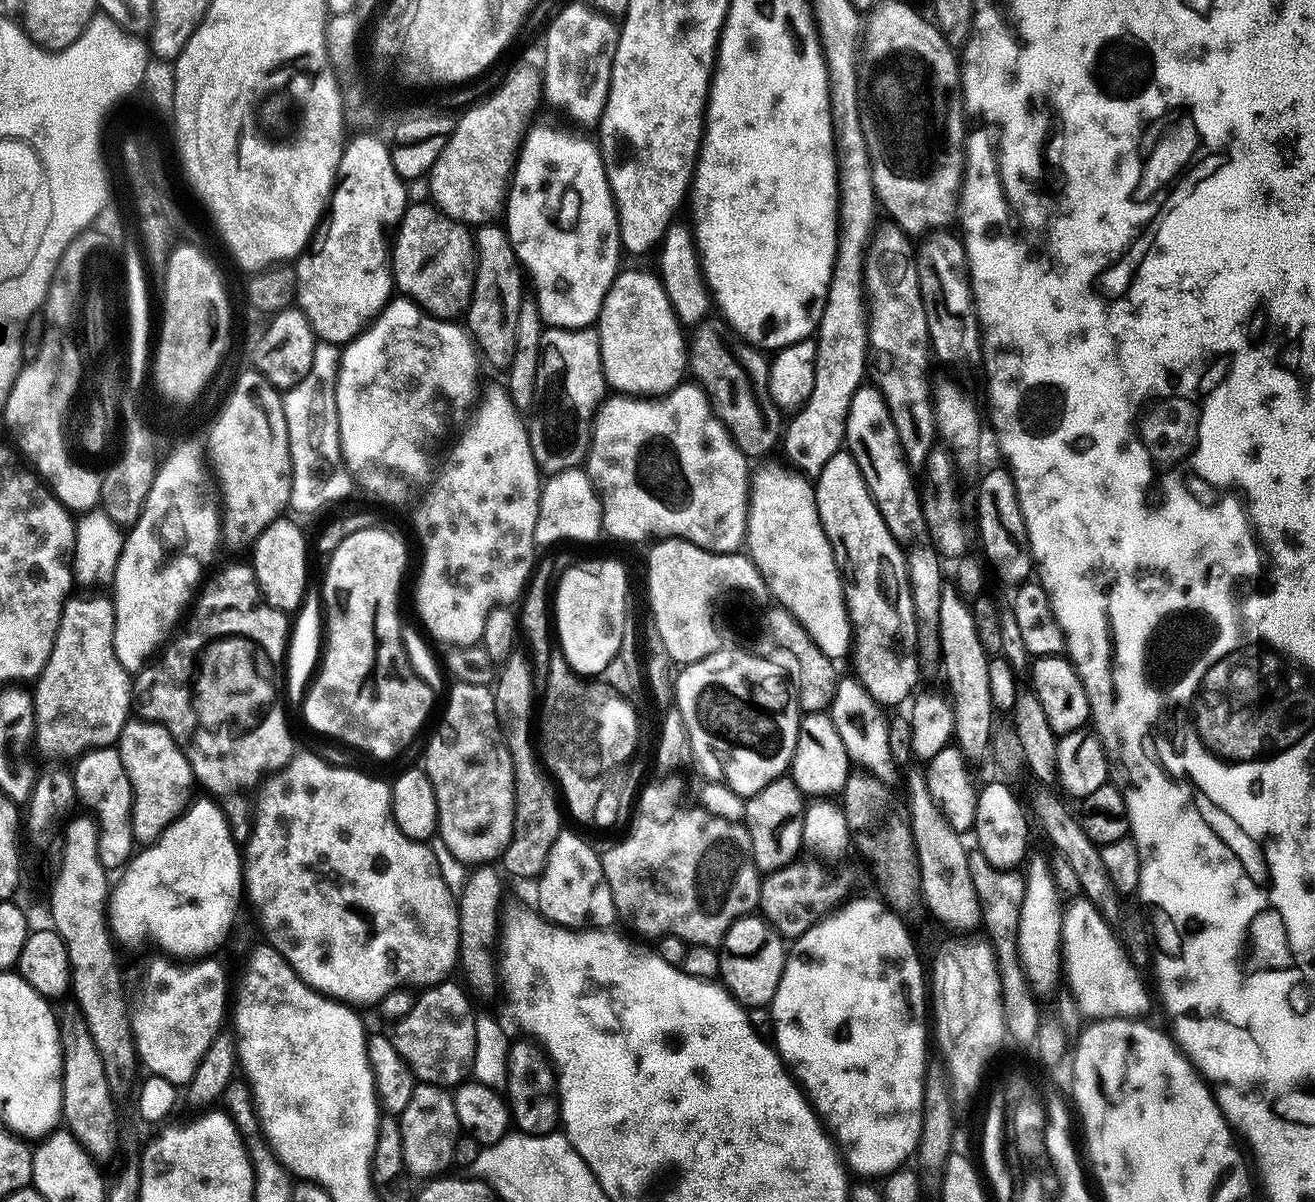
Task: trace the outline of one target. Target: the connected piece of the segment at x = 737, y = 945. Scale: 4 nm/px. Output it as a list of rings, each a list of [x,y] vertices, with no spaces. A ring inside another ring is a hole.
[[[763,915],[740,916],[724,932],[720,953],[720,975],[725,988],[745,1006],[771,1005],[786,959],[786,940]]]

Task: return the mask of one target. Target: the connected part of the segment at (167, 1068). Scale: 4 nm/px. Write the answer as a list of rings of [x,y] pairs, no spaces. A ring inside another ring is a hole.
[[[160,958],[148,968],[144,976],[144,993],[140,996],[140,1005],[135,1005],[131,1013],[132,1039],[136,1042],[136,1055],[139,1063],[144,1064],[153,1076],[168,1079],[175,1086],[187,1086],[196,1075],[198,1062],[202,1054],[210,1050],[210,1042],[221,1035],[226,1024],[226,1009],[230,1004],[230,980],[224,977],[224,968],[216,958],[200,958],[195,962],[177,962],[172,958]]]

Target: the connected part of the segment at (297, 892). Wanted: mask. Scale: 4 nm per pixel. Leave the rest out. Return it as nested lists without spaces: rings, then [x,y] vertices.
[[[297,751],[292,761],[281,772],[273,771],[268,781],[259,785],[254,796],[254,807],[250,819],[248,841],[242,844],[242,867],[244,870],[244,892],[246,900],[252,903],[256,916],[260,919],[263,939],[286,958],[292,969],[317,992],[331,996],[349,1006],[360,1004],[375,1005],[387,994],[395,993],[403,984],[431,986],[441,983],[448,972],[457,967],[460,954],[460,909],[454,892],[448,889],[444,876],[440,873],[440,864],[429,845],[422,840],[412,840],[402,834],[400,827],[392,817],[392,789],[389,781],[379,780],[376,776],[367,776],[356,768],[343,768],[340,764],[331,764],[312,752]]]

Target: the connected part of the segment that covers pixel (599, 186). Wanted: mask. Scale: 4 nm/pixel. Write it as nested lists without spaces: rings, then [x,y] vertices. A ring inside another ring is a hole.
[[[537,126],[529,127],[521,145],[519,153],[516,157],[516,167],[512,169],[512,178],[508,186],[508,194],[506,197],[506,216],[508,212],[508,224],[506,223],[506,231],[508,240],[516,250],[516,258],[521,265],[532,274],[530,276],[530,284],[536,287],[534,299],[540,318],[545,325],[550,328],[587,328],[595,325],[600,318],[602,310],[602,302],[606,298],[606,294],[610,290],[610,286],[620,264],[620,249],[622,243],[620,240],[620,223],[616,217],[616,203],[612,197],[612,191],[608,185],[606,178],[606,170],[604,163],[600,157],[599,147],[595,143],[592,144],[584,136],[575,136],[572,132],[563,132],[560,128],[536,128]]]

